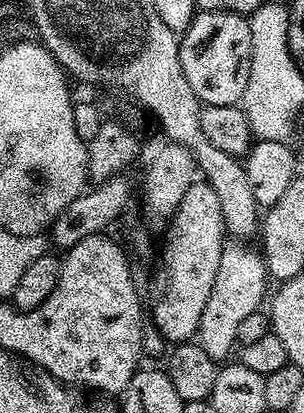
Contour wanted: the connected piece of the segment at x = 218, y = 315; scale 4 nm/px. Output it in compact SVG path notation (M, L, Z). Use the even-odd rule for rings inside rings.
M243 240L224 241L221 264L217 264L217 277L213 280L213 292L209 292L209 300L205 300L205 312L201 312L197 344L216 360L230 359L227 358L230 354L232 357L240 325L264 305L269 294L269 275L262 253L258 249L250 250L247 246L250 245Z

